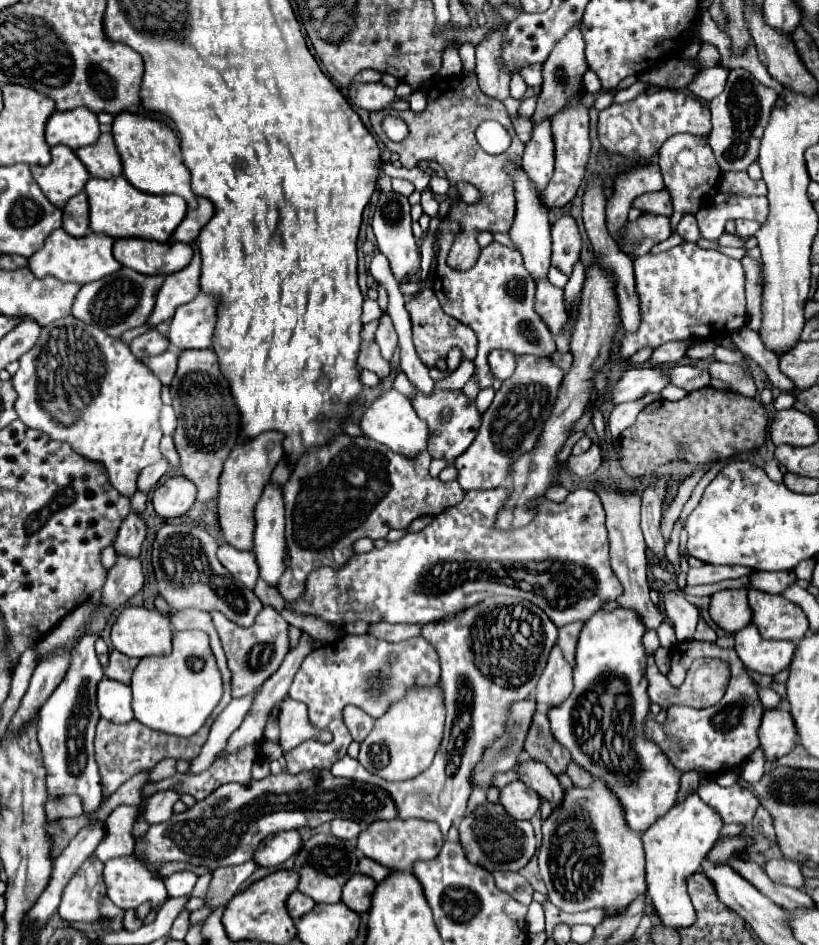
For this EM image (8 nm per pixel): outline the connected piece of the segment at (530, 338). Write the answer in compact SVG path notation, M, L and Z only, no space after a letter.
M442 217L434 237L438 239L438 267L434 273L434 291L440 299L442 309L476 331L478 339L477 356L474 365L474 377L480 389L488 389L494 383L490 372L488 355L494 349L510 349L516 355L538 355L546 357L556 349L554 337L542 325L542 319L534 313L534 291L536 283L530 279L528 271L522 265L522 255L500 243L490 243L480 251L476 265L468 271L456 271L446 265L446 255L454 243L456 233L460 231L458 221Z

